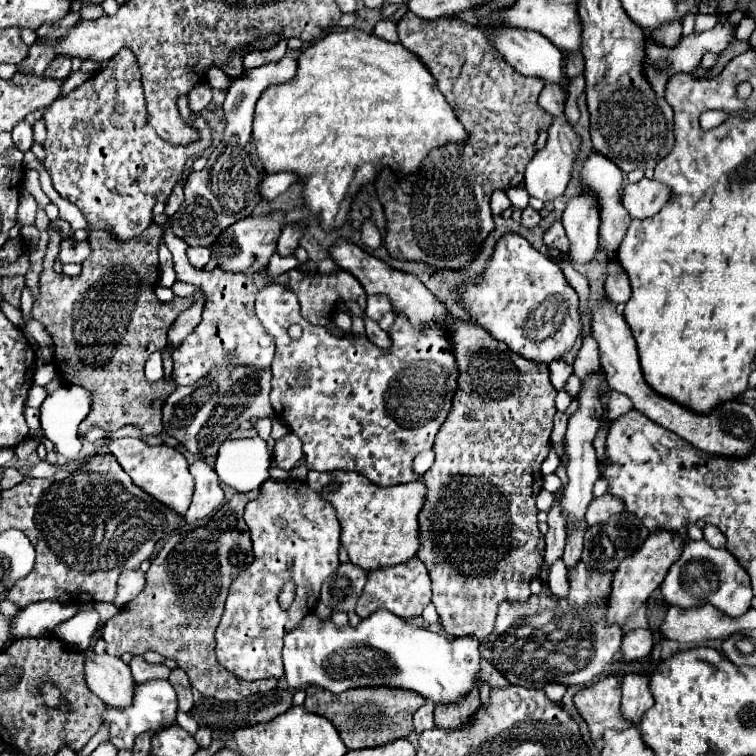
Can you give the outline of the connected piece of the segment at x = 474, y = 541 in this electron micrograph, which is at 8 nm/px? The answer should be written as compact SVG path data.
M338 239L332 247L330 247L330 257L334 259L334 263L344 269L350 271L364 287L366 295L388 295L392 299L392 305L396 311L404 311L408 315L408 319L416 325L424 325L424 323L444 323L450 327L452 331L452 341L454 341L454 351L456 351L456 359L458 359L458 367L460 367L460 389L456 391L456 399L452 403L452 411L448 415L448 419L444 421L444 427L440 427L436 441L434 441L434 463L432 467L426 471L426 475L422 477L424 483L428 485L428 499L426 505L420 513L420 549L418 549L418 559L428 567L428 575L432 581L432 603L440 615L440 625L444 627L444 631L452 637L464 637L464 635L476 635L478 641L484 643L484 639L488 639L488 635L492 633L494 627L494 619L496 619L496 611L498 611L498 603L500 601L526 601L530 597L530 579L538 577L540 573L540 561L544 559L544 535L538 531L538 509L536 509L536 495L542 489L542 475L540 475L540 465L548 455L550 449L550 433L552 433L552 417L556 413L554 407L554 397L556 397L556 389L550 383L548 377L548 365L546 363L530 363L528 359L524 359L522 355L516 355L506 343L496 341L494 337L490 337L484 329L474 327L472 323L464 323L458 317L454 317L444 303L440 303L424 285L418 277L410 275L410 273L402 273L392 269L388 263L368 255L366 251L362 251L358 245L346 241L346 239Z

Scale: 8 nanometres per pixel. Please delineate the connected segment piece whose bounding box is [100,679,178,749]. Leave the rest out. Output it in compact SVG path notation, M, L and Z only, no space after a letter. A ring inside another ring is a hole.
M154 679L154 681L146 681L146 683L136 683L134 685L134 697L132 697L132 705L128 707L104 707L102 715L100 715L100 723L108 727L110 737L108 741L116 747L116 749L132 749L134 739L144 733L144 731L158 731L164 725L170 725L176 717L176 691L168 681L162 679Z

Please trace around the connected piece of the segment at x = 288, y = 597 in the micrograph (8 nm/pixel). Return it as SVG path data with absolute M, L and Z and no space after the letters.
M288 581L282 588L278 600L283 609L288 609L295 597L295 584Z

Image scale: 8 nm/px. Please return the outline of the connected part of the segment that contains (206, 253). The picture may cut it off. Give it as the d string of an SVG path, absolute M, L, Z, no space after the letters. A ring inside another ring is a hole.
M190 247L188 249L188 259L190 259L192 267L204 269L208 259L210 259L210 249L206 249L206 247Z

